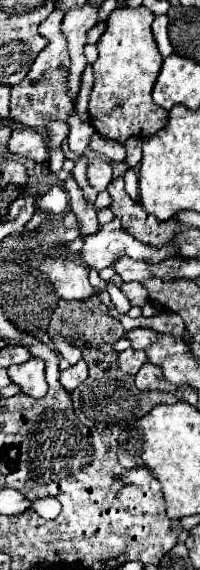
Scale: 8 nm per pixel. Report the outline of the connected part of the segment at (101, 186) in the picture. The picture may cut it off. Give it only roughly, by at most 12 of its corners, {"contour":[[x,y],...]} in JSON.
{"contour":[[103,159],[89,161],[87,181],[97,193],[111,183],[111,167]]}

